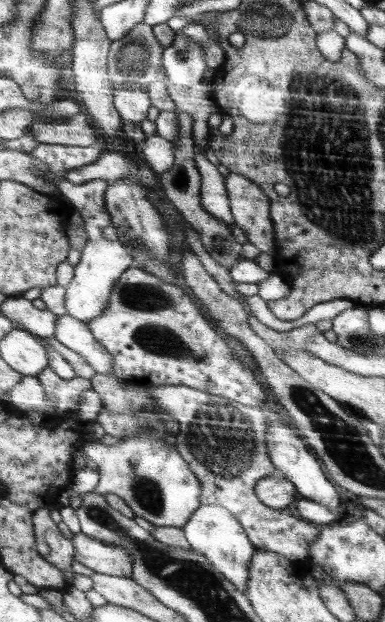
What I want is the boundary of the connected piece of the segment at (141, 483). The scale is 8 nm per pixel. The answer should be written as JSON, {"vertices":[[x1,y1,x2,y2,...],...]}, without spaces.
{"vertices":[[156,426,149,427,142,434,121,439,116,445,94,443,84,447,87,457,99,463,101,483,94,493,122,497,136,515,156,527,181,528,201,506,202,486,174,444,154,438,156,430]]}

